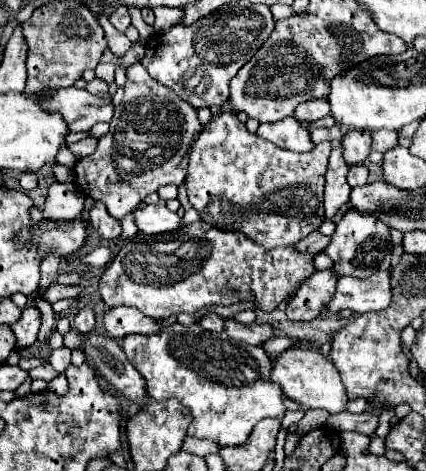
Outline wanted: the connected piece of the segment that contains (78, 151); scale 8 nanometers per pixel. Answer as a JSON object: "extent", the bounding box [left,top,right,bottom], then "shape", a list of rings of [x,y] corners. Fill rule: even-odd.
{"extent":[68,137,98,159],"shape":[[[86,137],[86,139],[82,139],[82,141],[76,141],[76,143],[68,145],[68,147],[70,147],[70,151],[72,151],[78,159],[82,159],[82,157],[86,157],[86,155],[92,155],[92,153],[94,153],[96,143],[98,143],[98,141],[96,141],[94,137]]]}

